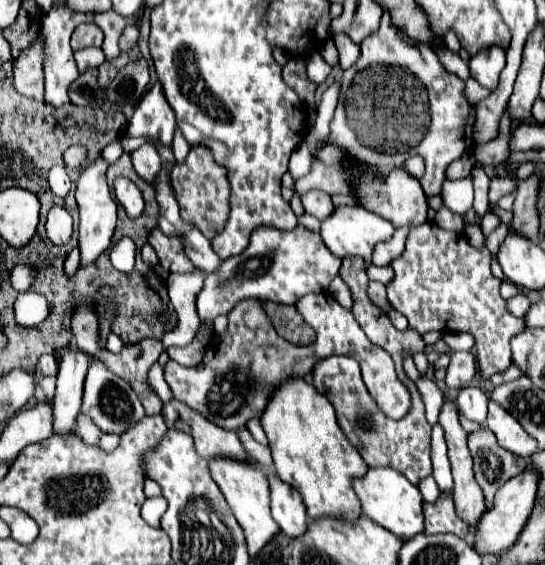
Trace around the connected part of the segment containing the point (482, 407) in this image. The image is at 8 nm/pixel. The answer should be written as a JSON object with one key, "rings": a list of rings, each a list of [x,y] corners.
{"rings":[[[462,388],[460,396],[456,400],[460,412],[478,424],[486,424],[486,414],[488,414],[488,396],[478,390],[478,388]]]}

